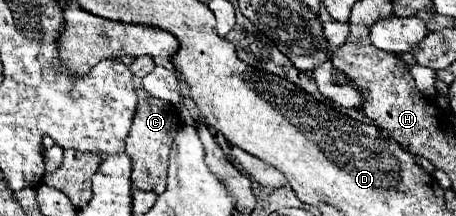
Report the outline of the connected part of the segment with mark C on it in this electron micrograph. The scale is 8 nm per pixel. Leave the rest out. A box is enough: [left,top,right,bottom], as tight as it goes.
[125,89,181,195]

